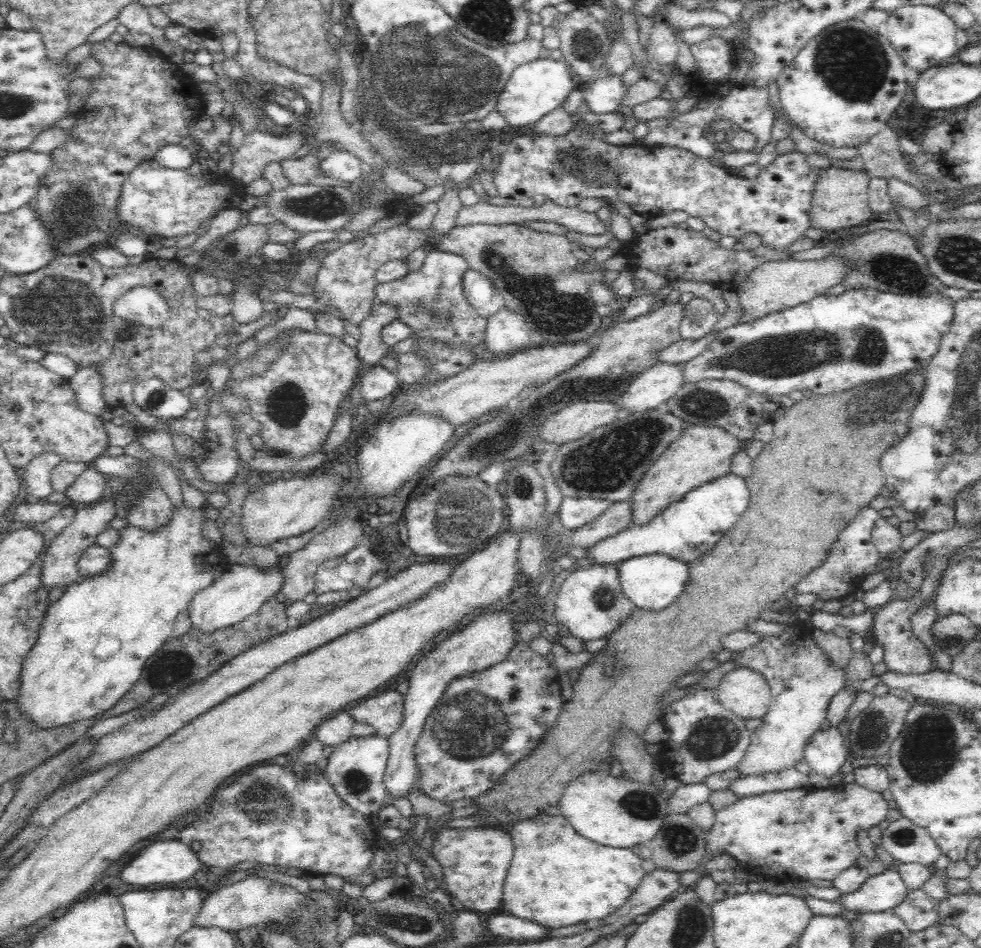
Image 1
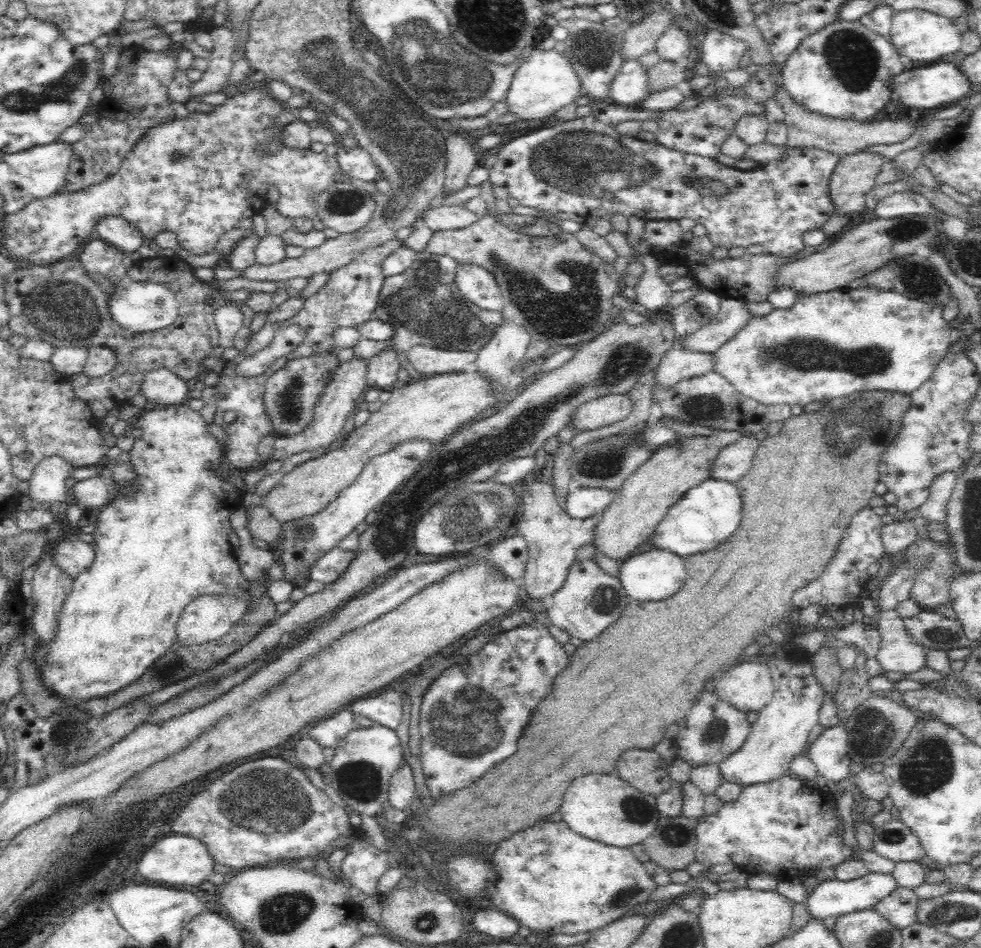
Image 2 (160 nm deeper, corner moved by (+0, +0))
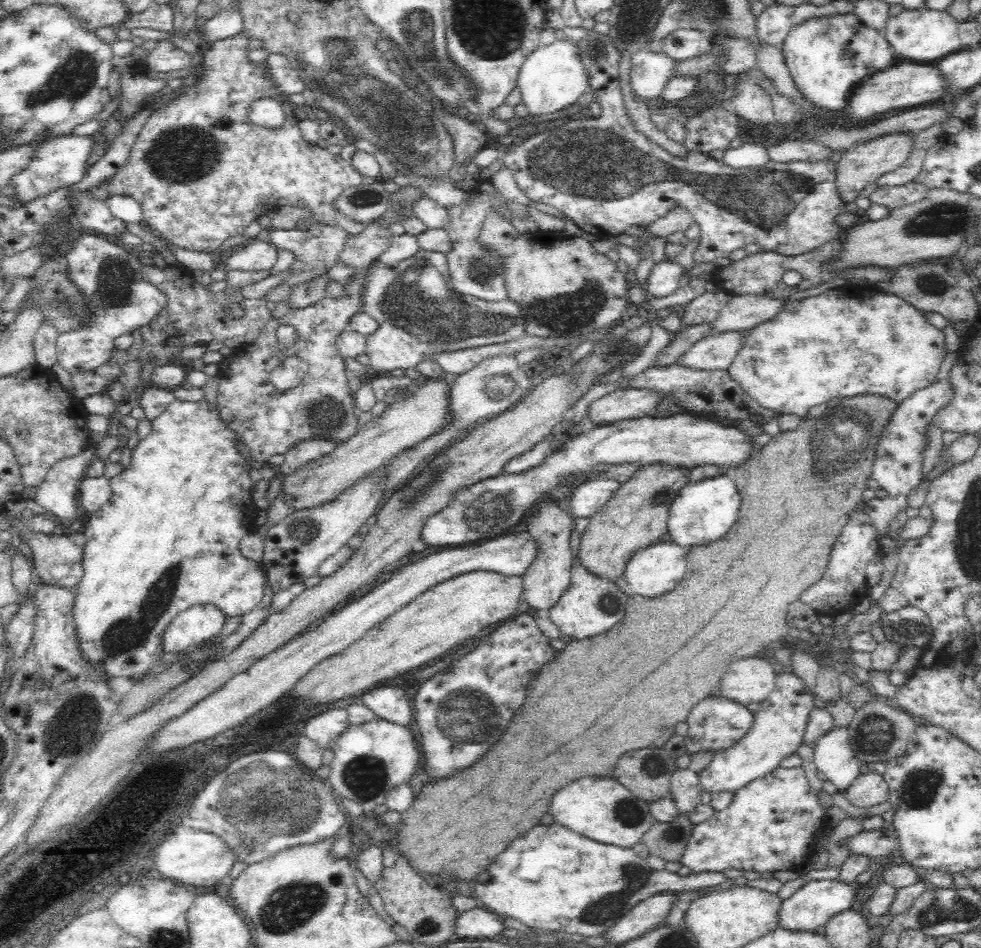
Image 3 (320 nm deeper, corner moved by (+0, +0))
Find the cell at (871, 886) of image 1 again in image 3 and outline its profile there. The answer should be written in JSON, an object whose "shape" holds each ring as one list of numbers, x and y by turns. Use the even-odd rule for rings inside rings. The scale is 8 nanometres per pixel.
{"shape":[[839,878,836,880,811,880,780,902,778,927,786,930,812,931,818,926,824,925,834,914,850,909,856,892,858,892,858,883,844,883]]}

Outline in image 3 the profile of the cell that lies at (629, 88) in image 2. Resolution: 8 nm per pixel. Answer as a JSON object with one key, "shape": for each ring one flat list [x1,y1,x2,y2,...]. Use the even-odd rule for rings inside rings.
{"shape":[[648,48,636,51,631,56,630,79,634,95,638,98,658,100,668,81,676,77,677,61,665,52,654,52]]}

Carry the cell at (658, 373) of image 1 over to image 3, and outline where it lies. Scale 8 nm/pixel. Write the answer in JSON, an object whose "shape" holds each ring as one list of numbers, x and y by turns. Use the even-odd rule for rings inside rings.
{"shape":[[747,330,713,332,698,340,677,363,696,370,728,371,733,358,744,346]]}

